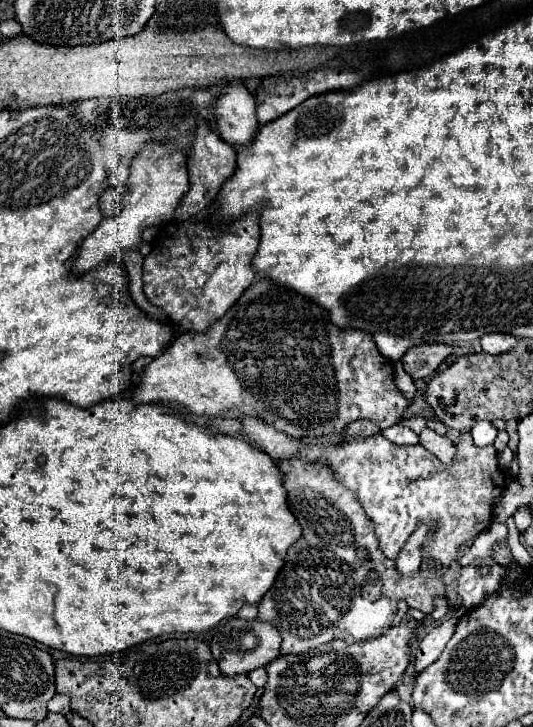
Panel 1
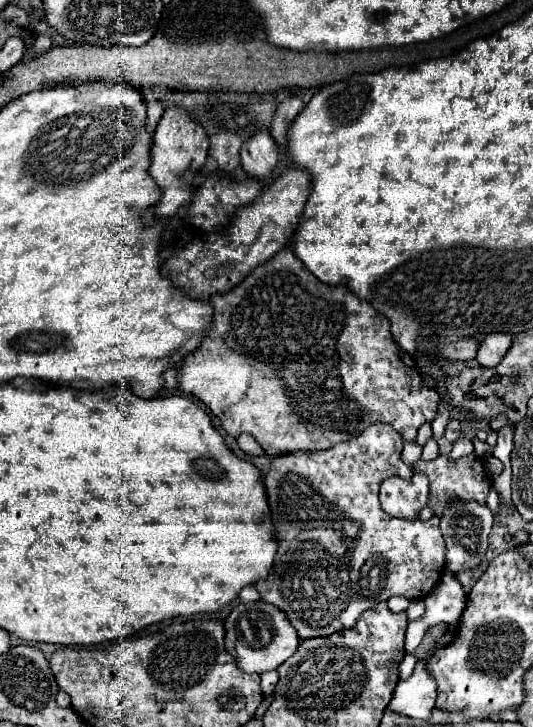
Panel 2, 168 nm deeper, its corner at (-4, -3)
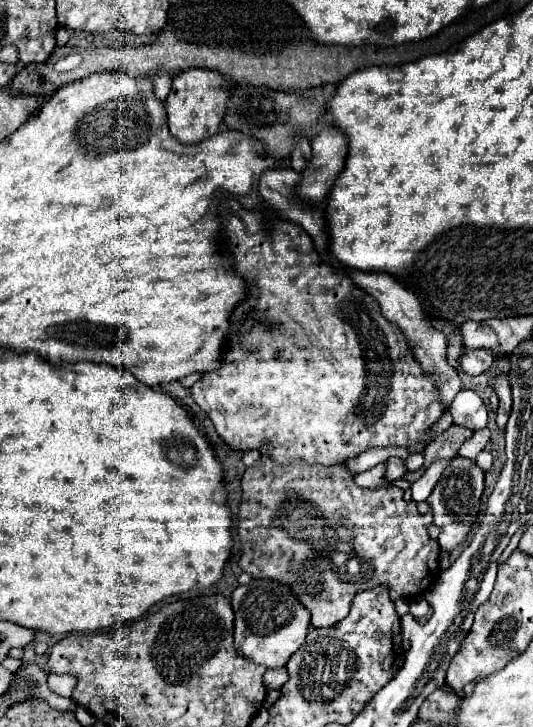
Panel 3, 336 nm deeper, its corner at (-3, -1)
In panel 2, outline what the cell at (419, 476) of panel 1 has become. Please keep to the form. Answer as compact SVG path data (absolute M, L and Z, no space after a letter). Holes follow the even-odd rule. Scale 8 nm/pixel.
M469 454L463 456L459 460L451 460L449 456L437 456L431 462L425 460L417 460L411 470L415 474L425 474L431 482L431 498L435 498L437 502L449 502L449 500L461 500L461 502L477 502L477 504L485 504L487 502L487 494L491 488L491 478L487 476L485 470L485 460L477 454Z

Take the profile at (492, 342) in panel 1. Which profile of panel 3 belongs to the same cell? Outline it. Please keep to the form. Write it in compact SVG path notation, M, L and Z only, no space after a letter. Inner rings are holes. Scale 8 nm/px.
M464 350L462 358L460 358L460 364L462 364L464 374L478 376L494 364L494 356L488 350Z

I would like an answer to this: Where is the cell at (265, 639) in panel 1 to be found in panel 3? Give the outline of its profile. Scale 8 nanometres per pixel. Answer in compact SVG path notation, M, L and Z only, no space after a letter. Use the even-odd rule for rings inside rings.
M252 578L248 584L238 586L232 592L232 608L236 614L234 622L234 646L236 650L266 668L282 668L290 656L302 646L308 628L310 612L292 594L286 584L272 578Z

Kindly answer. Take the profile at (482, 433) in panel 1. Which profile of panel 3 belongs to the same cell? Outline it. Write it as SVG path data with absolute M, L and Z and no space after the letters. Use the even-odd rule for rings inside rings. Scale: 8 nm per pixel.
M462 390L450 406L450 414L454 418L454 424L470 428L470 430L480 430L486 428L488 424L488 412L480 396L472 390Z

